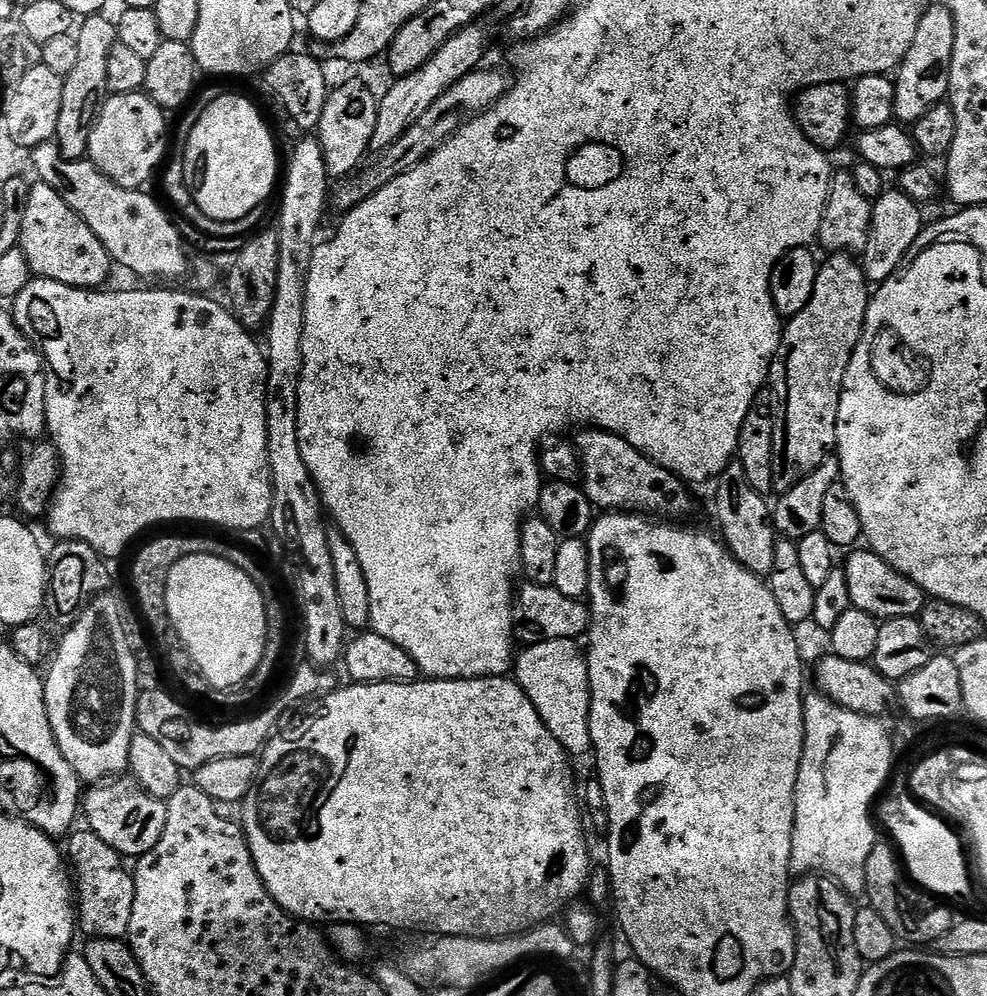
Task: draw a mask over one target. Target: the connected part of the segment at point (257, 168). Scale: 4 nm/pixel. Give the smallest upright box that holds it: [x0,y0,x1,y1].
[184,94,277,224]

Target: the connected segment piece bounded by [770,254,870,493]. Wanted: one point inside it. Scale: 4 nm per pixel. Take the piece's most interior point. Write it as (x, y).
(816, 345)

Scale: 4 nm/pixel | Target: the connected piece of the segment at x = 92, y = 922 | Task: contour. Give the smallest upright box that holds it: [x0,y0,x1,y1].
[66,830,135,940]

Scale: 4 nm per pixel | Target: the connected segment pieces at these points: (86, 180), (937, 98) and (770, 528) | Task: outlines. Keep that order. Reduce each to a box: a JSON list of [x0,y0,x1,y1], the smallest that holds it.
[[31,142,189,280],[894,2,954,126],[716,463,778,578]]

